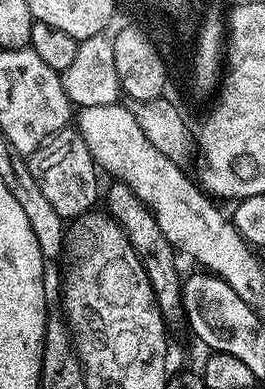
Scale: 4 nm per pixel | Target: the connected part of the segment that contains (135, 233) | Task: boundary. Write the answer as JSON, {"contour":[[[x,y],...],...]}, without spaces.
{"contour":[[[114,182],[114,185],[107,192],[105,189],[104,204],[105,200],[105,211],[122,227],[128,242],[132,242],[132,246],[152,282],[152,290],[156,294],[156,302],[160,306],[162,315],[170,322],[178,319],[181,321],[184,316],[182,307],[182,284],[184,280],[181,275],[178,277],[178,264],[174,261],[176,259],[174,247],[168,242],[168,238],[164,238],[164,230],[160,230],[154,213],[135,194],[133,188],[129,188],[125,182]]]}

